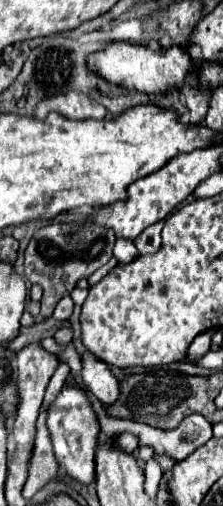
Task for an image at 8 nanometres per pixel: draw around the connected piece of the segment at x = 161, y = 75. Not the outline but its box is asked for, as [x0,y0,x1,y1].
[88,43,192,93]

